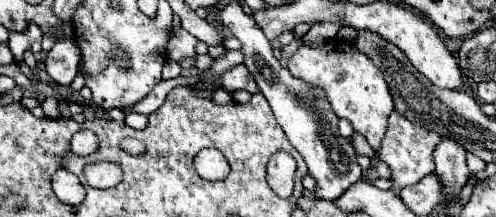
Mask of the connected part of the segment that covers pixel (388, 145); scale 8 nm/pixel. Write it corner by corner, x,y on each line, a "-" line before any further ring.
394,111
390,115
390,125
388,125
386,137
382,139
382,147
378,151
378,157
384,163
388,163
388,167
392,169
394,193
400,193
400,187
414,185
434,171
434,149
440,141
442,141
442,137
438,133
432,133
426,127
420,127
420,125
412,125
398,111

